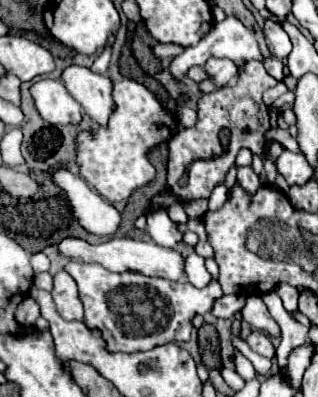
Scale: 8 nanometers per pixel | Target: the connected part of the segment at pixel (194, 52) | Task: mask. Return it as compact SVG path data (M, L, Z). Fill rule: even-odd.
M226 17L222 23L216 23L200 41L198 45L194 47L186 47L184 53L180 53L180 57L174 57L172 65L170 65L170 73L180 79L186 75L186 71L194 65L204 65L210 57L224 57L224 59L232 59L234 63L242 63L242 61L250 61L250 59L256 59L256 61L264 61L260 49L258 49L258 43L252 35L252 31L248 31L242 21L238 17Z

